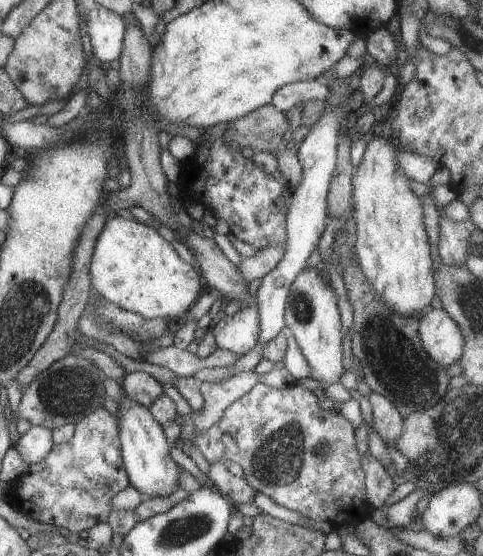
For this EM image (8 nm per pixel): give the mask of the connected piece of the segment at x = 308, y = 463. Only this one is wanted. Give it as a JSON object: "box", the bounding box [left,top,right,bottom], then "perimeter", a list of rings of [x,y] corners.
{"box":[165,382,372,528],"perimeter":[[[297,382],[289,384],[288,386],[285,386],[285,388],[281,389],[272,388],[271,386],[266,386],[263,383],[258,383],[253,386],[253,389],[250,392],[247,392],[247,394],[241,396],[241,398],[235,400],[225,410],[225,412],[223,412],[221,419],[206,431],[200,432],[200,429],[194,424],[192,415],[177,414],[177,416],[171,419],[169,423],[165,424],[165,427],[169,427],[172,423],[179,424],[182,438],[187,441],[192,439],[192,444],[195,445],[201,453],[203,453],[203,456],[207,459],[209,465],[219,462],[229,464],[231,461],[239,464],[239,466],[243,469],[243,473],[245,473],[245,478],[249,482],[249,485],[256,492],[261,492],[264,495],[269,496],[269,498],[273,499],[277,504],[298,512],[303,516],[307,516],[310,519],[328,522],[334,527],[349,524],[355,528],[358,523],[361,523],[365,517],[370,516],[372,512],[371,508],[366,504],[366,491],[364,488],[365,474],[363,473],[360,464],[361,456],[358,453],[357,446],[355,446],[355,429],[351,425],[351,422],[341,412],[336,413],[332,410],[323,410],[318,406],[318,401],[319,398],[317,398],[311,390],[304,388]]]}

